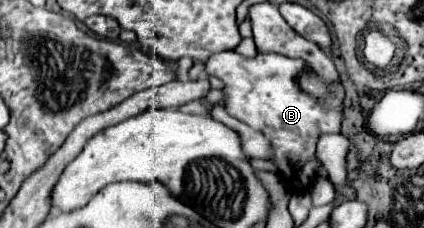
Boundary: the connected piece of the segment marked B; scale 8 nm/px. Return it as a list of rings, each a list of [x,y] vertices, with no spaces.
[[[236,50],[218,52],[208,58],[206,74],[216,76],[224,82],[222,108],[262,132],[272,144],[270,162],[278,168],[280,176],[292,190],[306,190],[318,176],[322,162],[316,156],[316,144],[322,134],[340,132],[344,88],[340,82],[328,84],[328,96],[314,98],[310,92],[300,88],[300,78],[314,74],[306,62],[298,58],[286,58],[282,54],[256,52],[254,58],[246,58]]]

